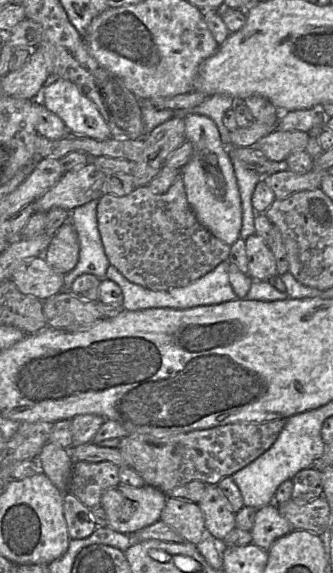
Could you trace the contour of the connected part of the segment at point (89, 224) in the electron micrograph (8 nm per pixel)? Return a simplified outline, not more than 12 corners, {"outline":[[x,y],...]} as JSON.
{"outline":[[98,199],[75,208],[79,259],[62,291],[92,274],[106,280],[110,266],[97,224]]}

